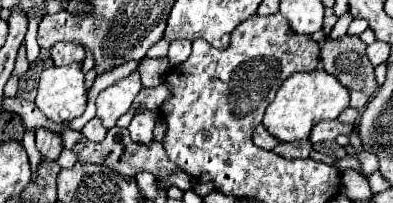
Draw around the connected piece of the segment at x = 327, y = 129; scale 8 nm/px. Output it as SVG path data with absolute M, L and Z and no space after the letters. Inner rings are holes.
M326 120L326 122L320 122L312 128L310 142L318 144L318 142L324 142L324 140L336 140L336 136L340 135L350 137L352 130L353 126L350 126L350 124L342 124L338 120Z

